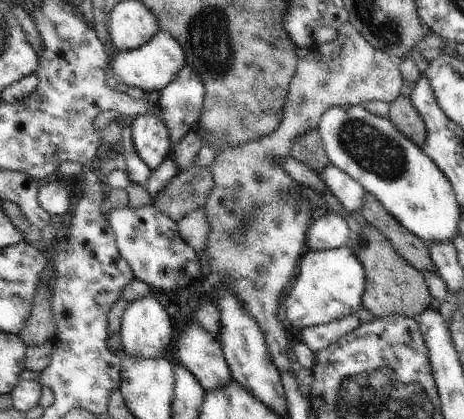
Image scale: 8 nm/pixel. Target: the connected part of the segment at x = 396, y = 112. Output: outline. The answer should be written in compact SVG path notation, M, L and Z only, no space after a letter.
M400 95L390 103L389 119L406 139L423 149L427 131L422 117L412 105L410 97Z

